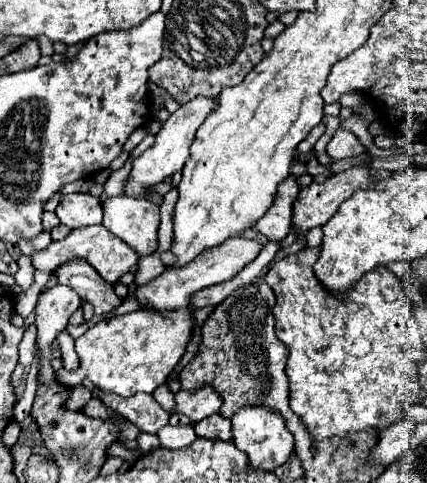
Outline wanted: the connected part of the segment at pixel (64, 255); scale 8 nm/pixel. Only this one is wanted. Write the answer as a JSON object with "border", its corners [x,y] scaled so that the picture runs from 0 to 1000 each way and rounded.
{"border":[[[211,466],[211,470],[164,478],[164,487],[136,503],[122,499],[117,511],[103,520],[84,520],[75,528],[75,549],[98,561],[122,561],[126,553],[141,553],[169,536],[201,536],[253,586],[272,586],[276,573],[286,573],[290,565],[304,561],[309,549],[319,549],[323,524],[309,520],[309,511],[300,511],[300,503],[290,503],[286,495],[262,487],[244,466]]]}

